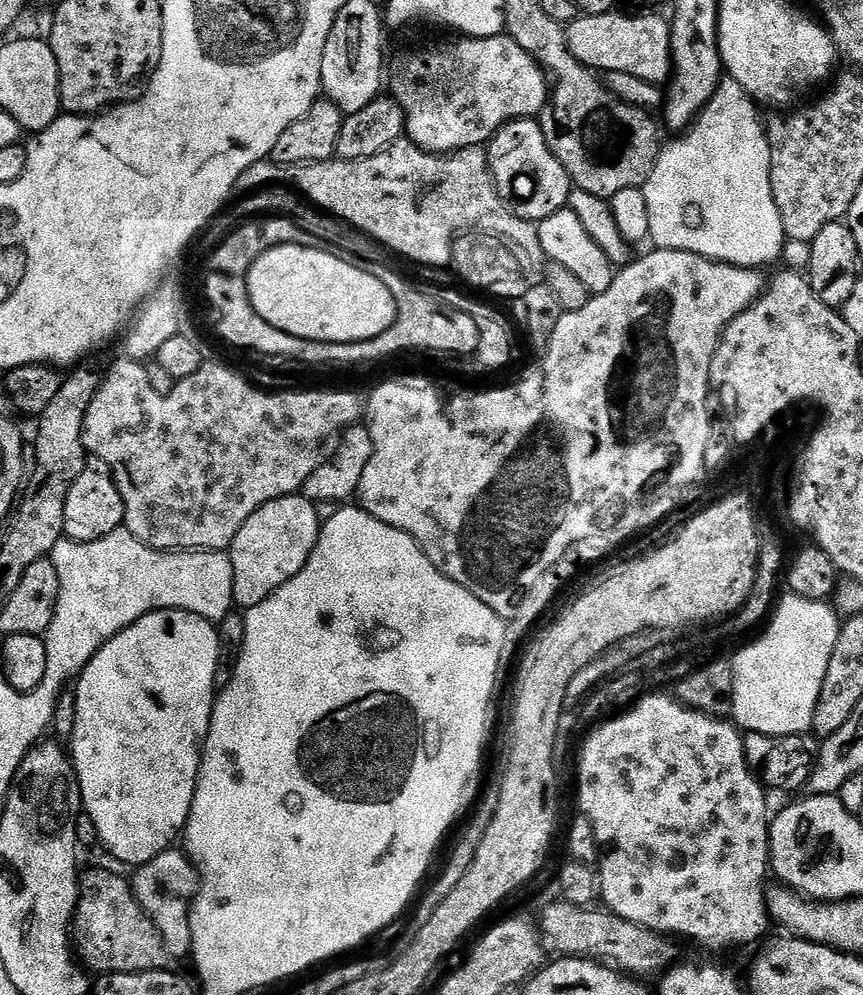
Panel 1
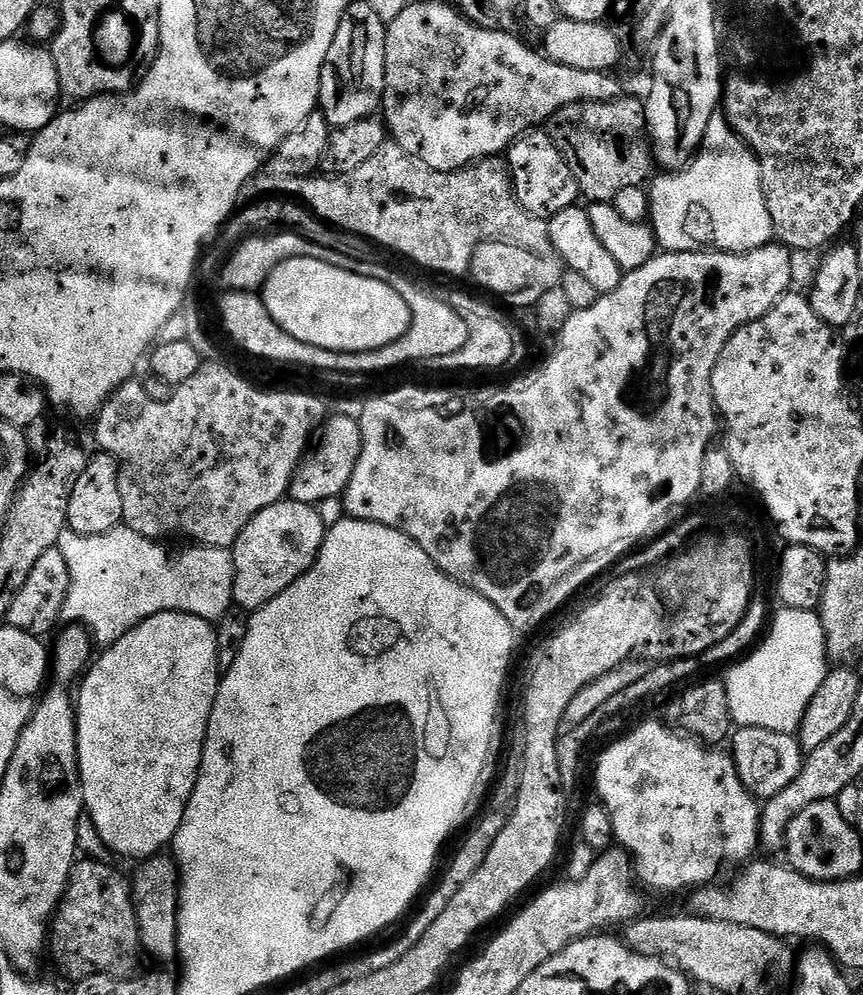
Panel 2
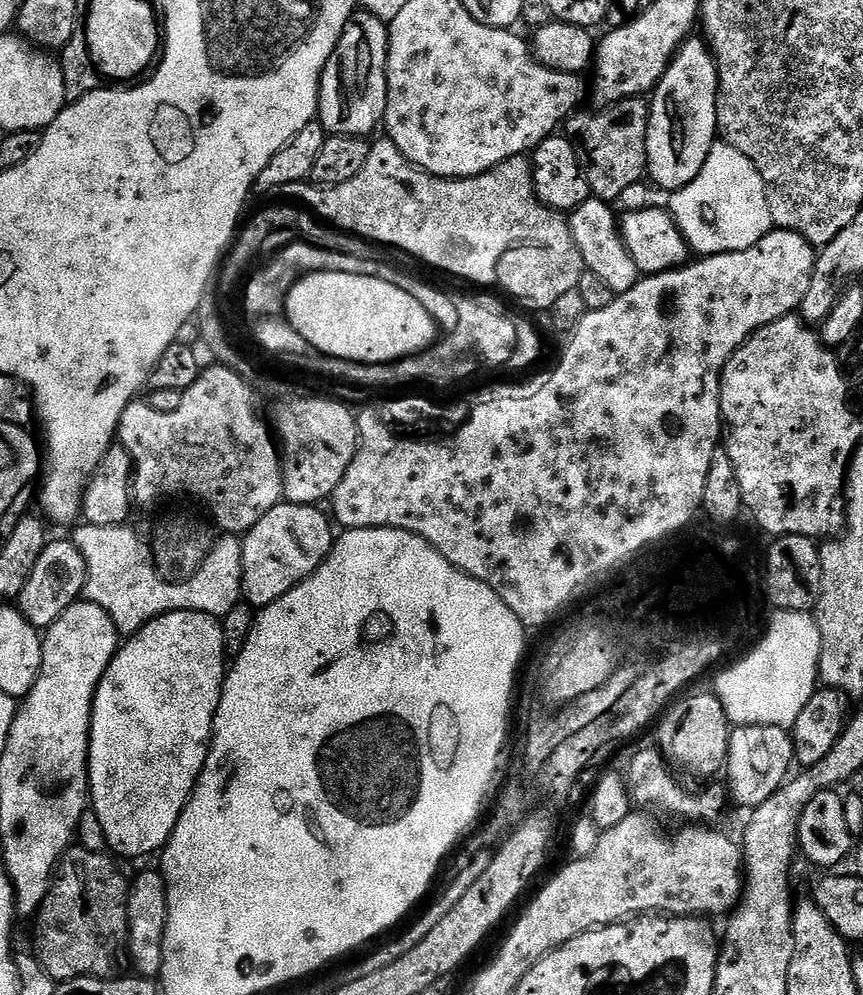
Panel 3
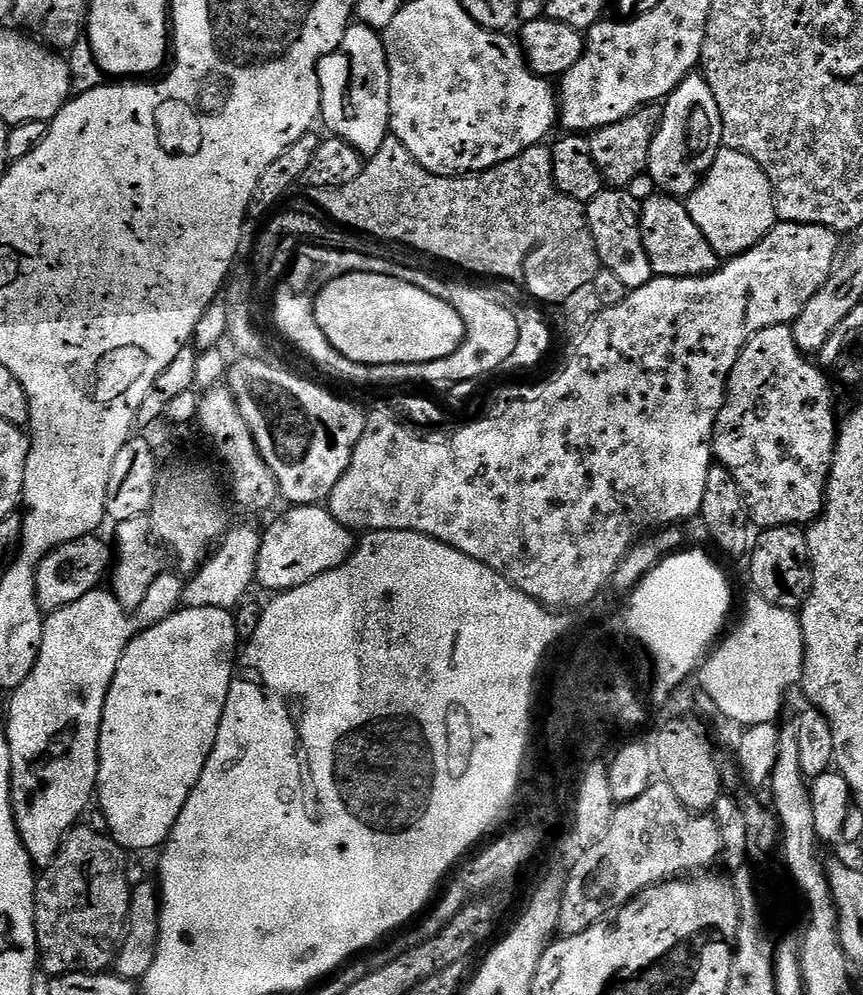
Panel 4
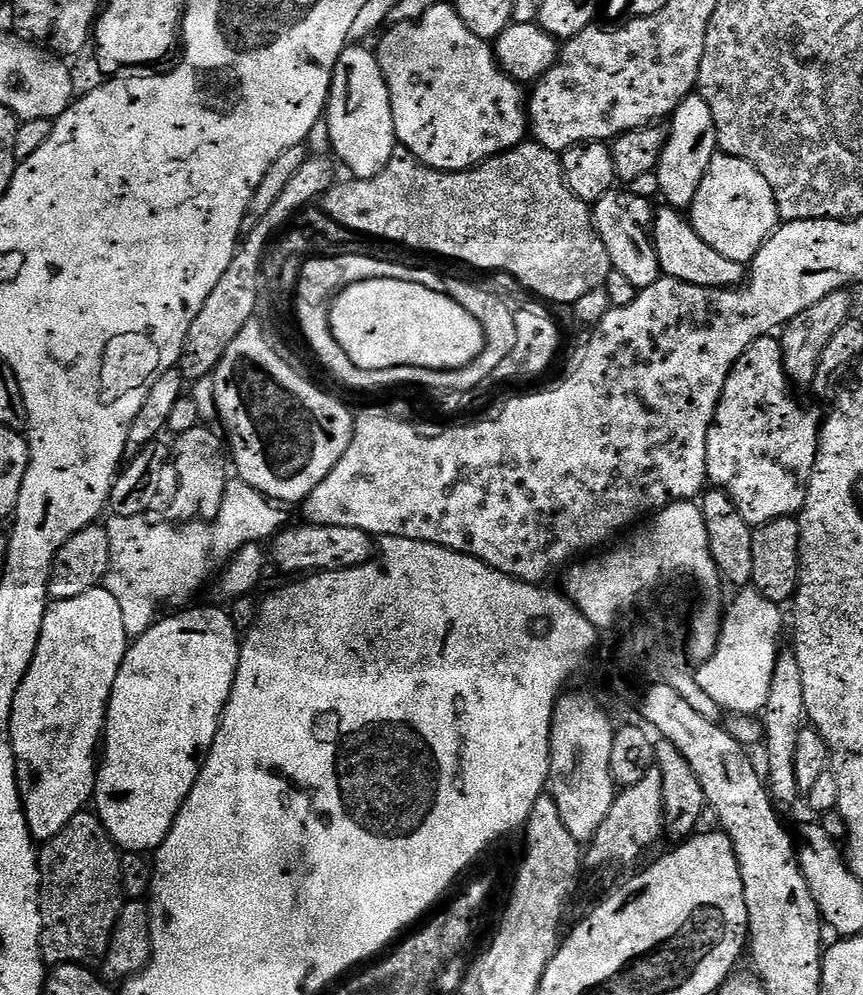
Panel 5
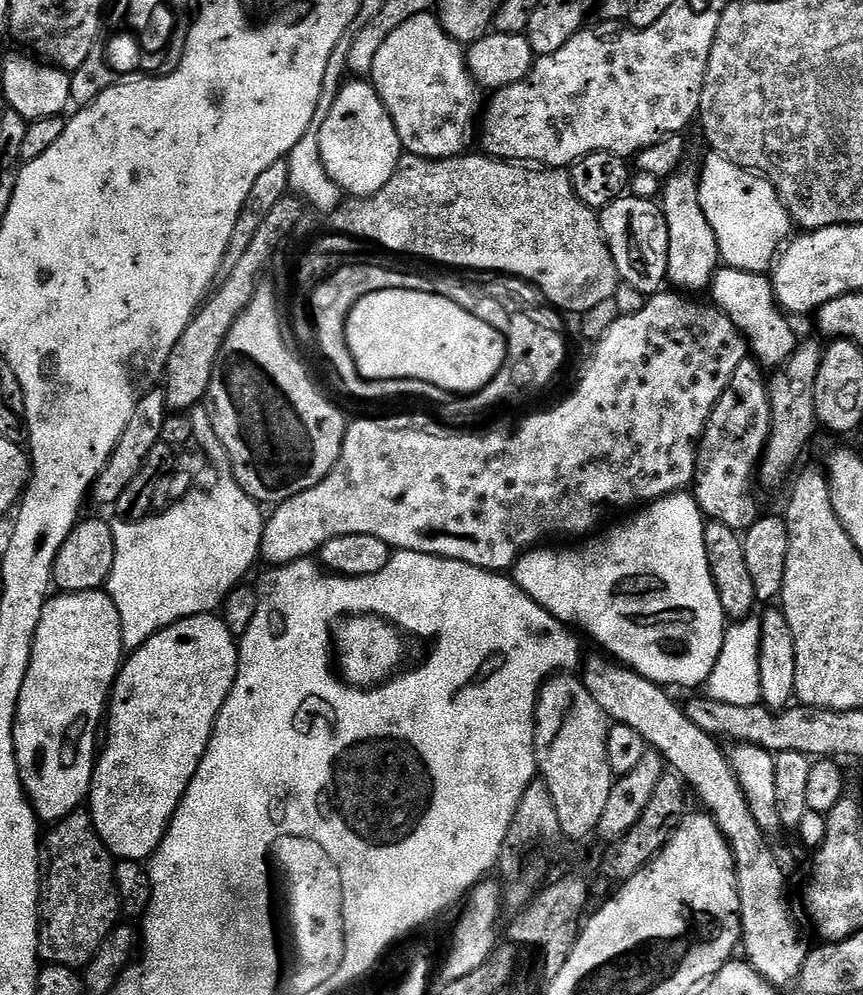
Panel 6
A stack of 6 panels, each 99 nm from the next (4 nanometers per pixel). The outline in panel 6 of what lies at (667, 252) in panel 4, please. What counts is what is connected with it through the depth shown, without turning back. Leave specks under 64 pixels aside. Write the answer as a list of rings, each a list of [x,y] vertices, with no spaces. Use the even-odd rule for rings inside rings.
[[[721,266],[712,277],[710,292],[717,296],[719,307],[725,309],[733,320],[742,325],[753,357],[759,358],[765,365],[783,366],[794,354],[798,335],[787,320],[785,309],[776,298],[776,289],[764,272],[747,272],[746,269]]]

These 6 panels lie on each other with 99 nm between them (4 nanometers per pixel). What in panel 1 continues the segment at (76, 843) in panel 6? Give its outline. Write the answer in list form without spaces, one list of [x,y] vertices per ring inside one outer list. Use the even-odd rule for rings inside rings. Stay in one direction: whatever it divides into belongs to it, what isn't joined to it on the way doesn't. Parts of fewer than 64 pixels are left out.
[[[92,866],[80,876],[80,897],[76,900],[71,927],[70,936],[74,941],[75,955],[82,961],[85,969],[93,968],[96,974],[163,972],[169,967],[170,957],[162,942],[162,934],[158,934],[154,922],[141,910],[136,895],[132,893],[131,883],[109,871]]]

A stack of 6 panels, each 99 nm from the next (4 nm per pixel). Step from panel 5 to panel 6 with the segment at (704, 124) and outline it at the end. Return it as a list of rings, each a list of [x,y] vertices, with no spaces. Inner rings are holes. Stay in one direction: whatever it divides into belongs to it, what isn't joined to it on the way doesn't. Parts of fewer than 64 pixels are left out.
[[[681,170],[667,177],[663,185],[664,200],[662,207],[664,217],[668,220],[668,275],[672,280],[671,287],[683,290],[688,294],[700,294],[709,287],[716,269],[721,267],[720,247],[718,238],[702,210],[700,201],[700,181],[697,173]]]

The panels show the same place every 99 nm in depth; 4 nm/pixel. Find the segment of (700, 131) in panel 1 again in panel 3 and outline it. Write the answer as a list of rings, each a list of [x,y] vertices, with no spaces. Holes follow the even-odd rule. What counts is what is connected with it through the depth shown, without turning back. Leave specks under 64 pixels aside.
[[[723,142],[712,145],[706,166],[685,188],[671,193],[670,211],[680,227],[684,241],[701,257],[723,252],[741,252],[754,246],[767,232],[773,231],[766,190],[754,162],[734,146]]]

